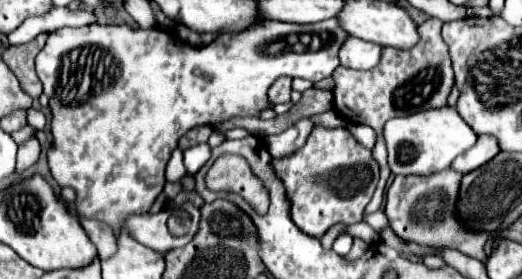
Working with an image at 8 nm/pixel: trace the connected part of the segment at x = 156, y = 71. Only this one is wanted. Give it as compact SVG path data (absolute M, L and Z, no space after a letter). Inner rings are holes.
M330 18L330 20L324 20L324 22L318 22L318 24L286 24L286 22L276 22L276 20L268 20L264 26L250 26L248 30L240 32L240 34L220 34L216 40L212 40L210 44L206 46L200 46L200 48L194 48L186 42L182 42L178 36L170 34L170 30L160 30L160 28L152 28L152 30L134 30L130 26L100 26L100 24L92 24L92 26L82 26L82 28L60 28L56 32L52 32L48 36L48 42L46 46L40 50L40 54L36 56L36 72L38 72L38 78L42 80L44 84L44 94L50 96L50 108L52 108L52 136L54 136L54 142L52 142L52 148L48 150L48 166L50 166L50 172L54 176L54 180L58 182L58 186L70 186L74 188L76 192L76 212L78 216L84 216L84 218L96 218L100 222L106 222L110 224L114 230L118 230L118 226L122 224L122 220L128 216L128 214L144 214L150 210L150 206L154 204L158 194L162 192L164 188L164 168L166 168L166 162L172 154L172 150L176 148L178 140L190 130L190 128L196 128L196 126L204 126L204 124L216 124L216 122L222 122L226 118L232 118L232 116L258 116L260 110L268 108L270 102L268 102L268 96L266 96L266 90L272 86L272 82L276 82L276 78L280 76L330 76L334 72L334 68L340 66L340 58L338 58L338 50L340 50L340 44L344 44L348 38L346 30L340 26L340 22L336 18ZM290 36L296 36L296 38L302 38L302 36L310 36L310 40L316 40L316 48L306 48L306 50L300 50L300 52L294 52L294 50L280 50L280 52L270 52L270 46L276 44L276 42L284 42L288 44L288 38Z

